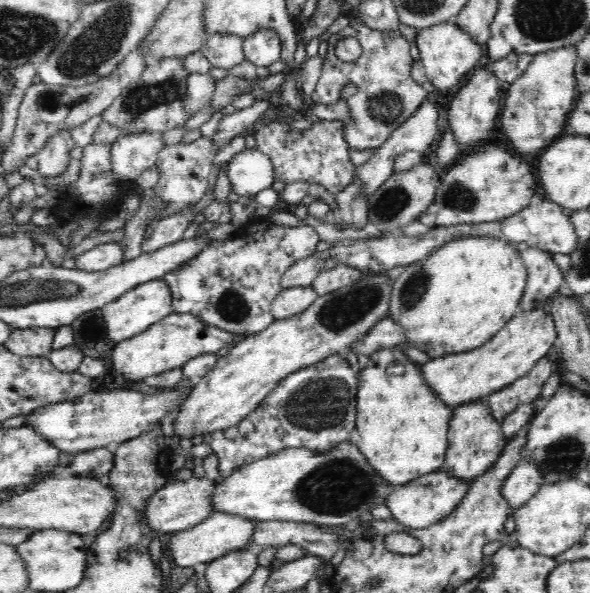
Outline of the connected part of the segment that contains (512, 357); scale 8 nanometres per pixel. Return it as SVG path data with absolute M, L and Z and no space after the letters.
M543 308L519 312L485 344L467 352L431 358L422 364L425 382L451 410L473 400L485 399L525 376L541 358L547 356L548 350L557 342L556 329L553 317Z

